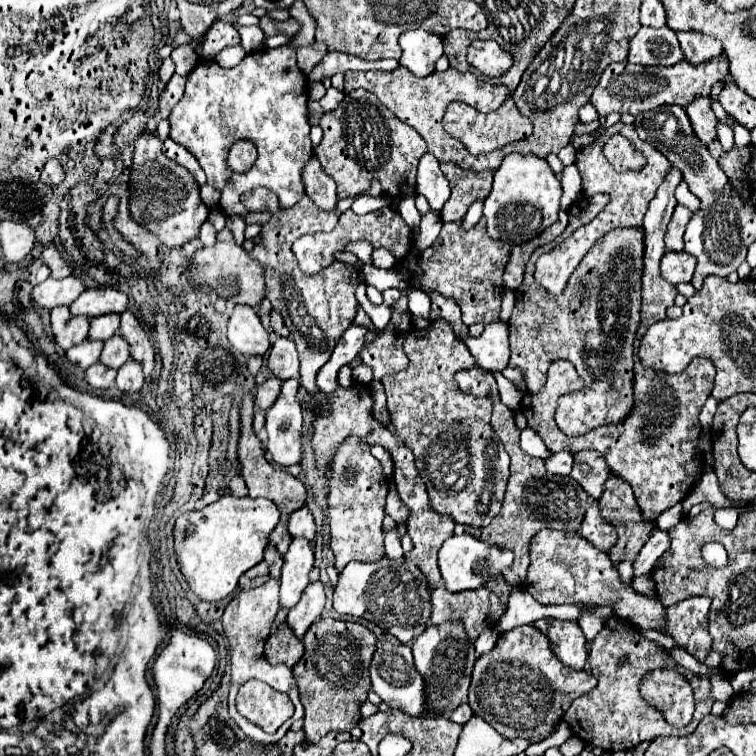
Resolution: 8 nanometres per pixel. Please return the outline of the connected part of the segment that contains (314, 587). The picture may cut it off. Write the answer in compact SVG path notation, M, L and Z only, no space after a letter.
M314 582L314 584L308 584L300 602L290 608L288 612L288 626L294 630L294 634L298 638L302 638L306 634L306 630L312 626L312 622L316 618L320 618L322 610L324 610L324 602L326 602L326 596L324 596L324 586L322 582Z

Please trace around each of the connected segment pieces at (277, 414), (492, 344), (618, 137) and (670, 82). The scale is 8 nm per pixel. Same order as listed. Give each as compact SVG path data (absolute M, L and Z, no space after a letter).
M288 378L282 384L276 406L266 412L266 448L278 466L294 466L302 460L302 408L296 398L298 386L298 378Z
M494 322L484 328L484 332L476 338L456 334L460 342L468 346L472 356L476 358L478 366L488 372L502 372L508 366L510 348L508 348L508 324Z
M614 134L606 140L602 154L606 158L606 162L612 164L612 168L618 172L626 172L626 170L640 170L644 168L644 156L628 142L628 138L624 138L622 134Z
M726 56L712 58L702 64L690 64L690 62L678 62L670 68L660 66L636 66L630 62L618 62L610 64L600 78L600 84L594 88L590 102L594 104L596 112L600 116L608 116L610 112L622 112L622 114L640 114L644 110L652 110L664 104L678 104L686 108L694 98L698 96L710 96L710 90L716 82L724 80L728 76L728 60Z

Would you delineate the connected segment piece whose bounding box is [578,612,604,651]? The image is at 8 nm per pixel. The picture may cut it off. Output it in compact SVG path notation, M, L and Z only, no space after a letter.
M586 612L586 614L582 614L582 616L578 618L578 624L580 624L580 628L582 628L584 636L586 636L586 649L590 651L592 638L602 630L604 618L602 618L600 614L596 614L596 612Z

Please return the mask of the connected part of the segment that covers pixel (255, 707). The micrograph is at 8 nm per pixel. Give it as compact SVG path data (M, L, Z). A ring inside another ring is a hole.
M246 682L236 698L238 712L266 733L273 734L294 713L294 704L286 694L264 686L264 682Z

